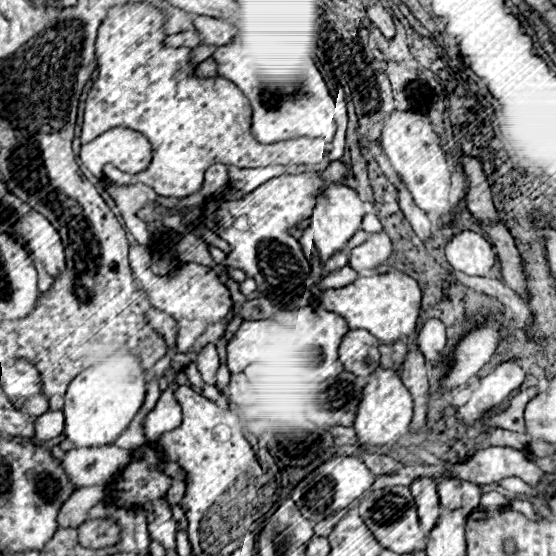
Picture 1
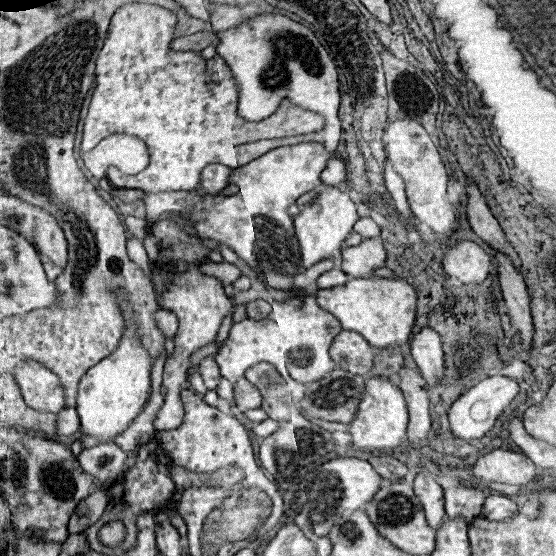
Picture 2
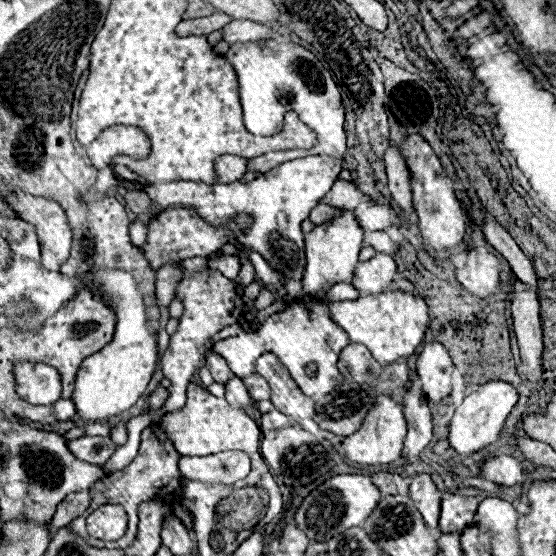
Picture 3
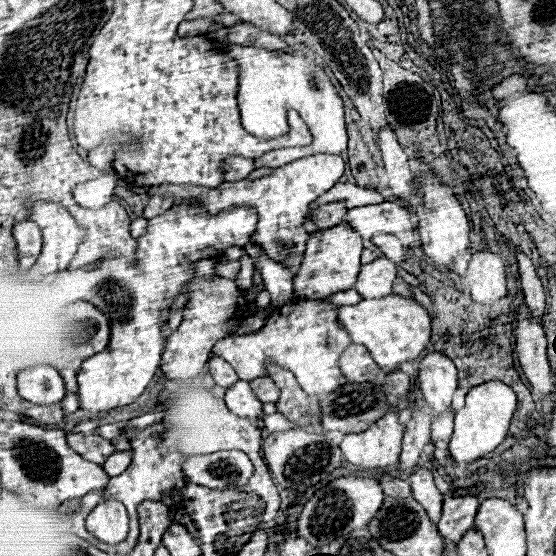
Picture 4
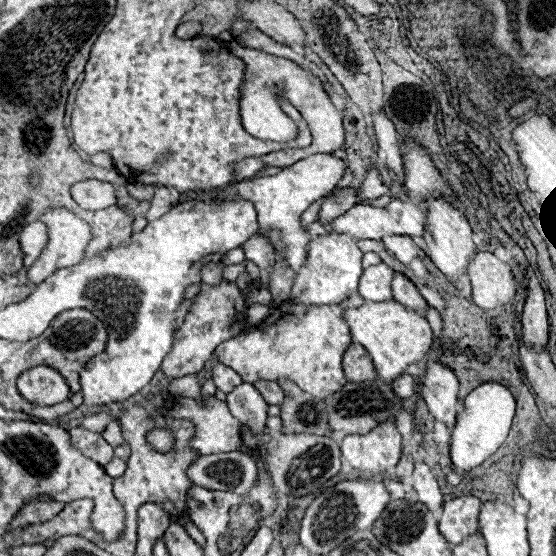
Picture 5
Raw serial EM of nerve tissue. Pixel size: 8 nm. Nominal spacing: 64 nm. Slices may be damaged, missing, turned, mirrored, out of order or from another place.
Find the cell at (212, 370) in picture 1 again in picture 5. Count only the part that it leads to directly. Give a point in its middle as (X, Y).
(227, 380)

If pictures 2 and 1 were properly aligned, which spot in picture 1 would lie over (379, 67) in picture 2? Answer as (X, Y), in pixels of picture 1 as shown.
(382, 72)

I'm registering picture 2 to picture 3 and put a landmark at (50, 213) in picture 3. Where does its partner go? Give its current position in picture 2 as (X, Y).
(50, 222)

